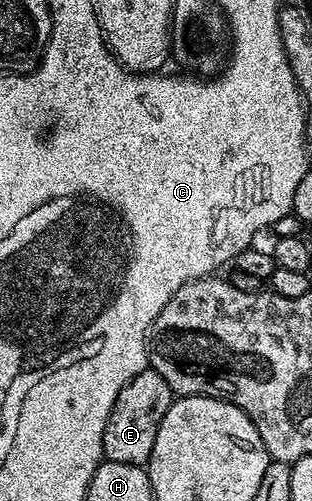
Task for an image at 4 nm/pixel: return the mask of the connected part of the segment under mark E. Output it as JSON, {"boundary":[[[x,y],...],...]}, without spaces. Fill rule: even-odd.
{"boundary":[[[147,369],[143,373],[136,375],[115,397],[115,405],[109,414],[107,429],[103,433],[103,449],[105,450],[105,459],[108,461],[123,461],[123,465],[135,465],[136,467],[145,467],[151,457],[151,449],[155,449],[155,433],[159,433],[159,424],[163,421],[163,416],[167,409],[171,409],[175,398],[175,393],[167,381],[159,372]]]}

